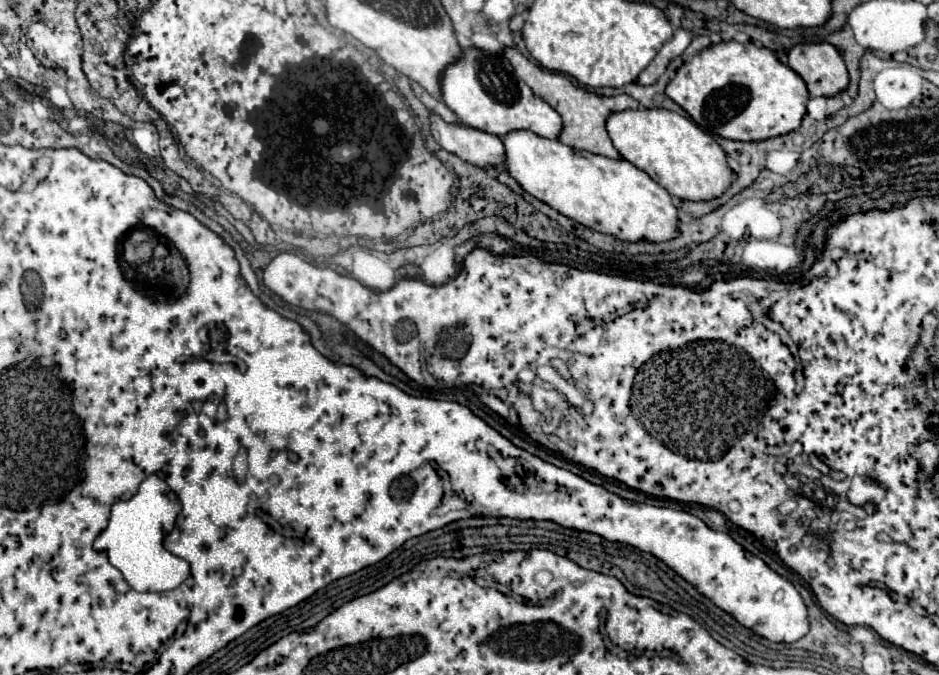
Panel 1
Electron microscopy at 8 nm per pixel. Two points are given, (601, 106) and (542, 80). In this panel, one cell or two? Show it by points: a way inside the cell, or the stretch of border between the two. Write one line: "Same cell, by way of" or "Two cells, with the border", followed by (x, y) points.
Same cell, by way of (572, 95)

